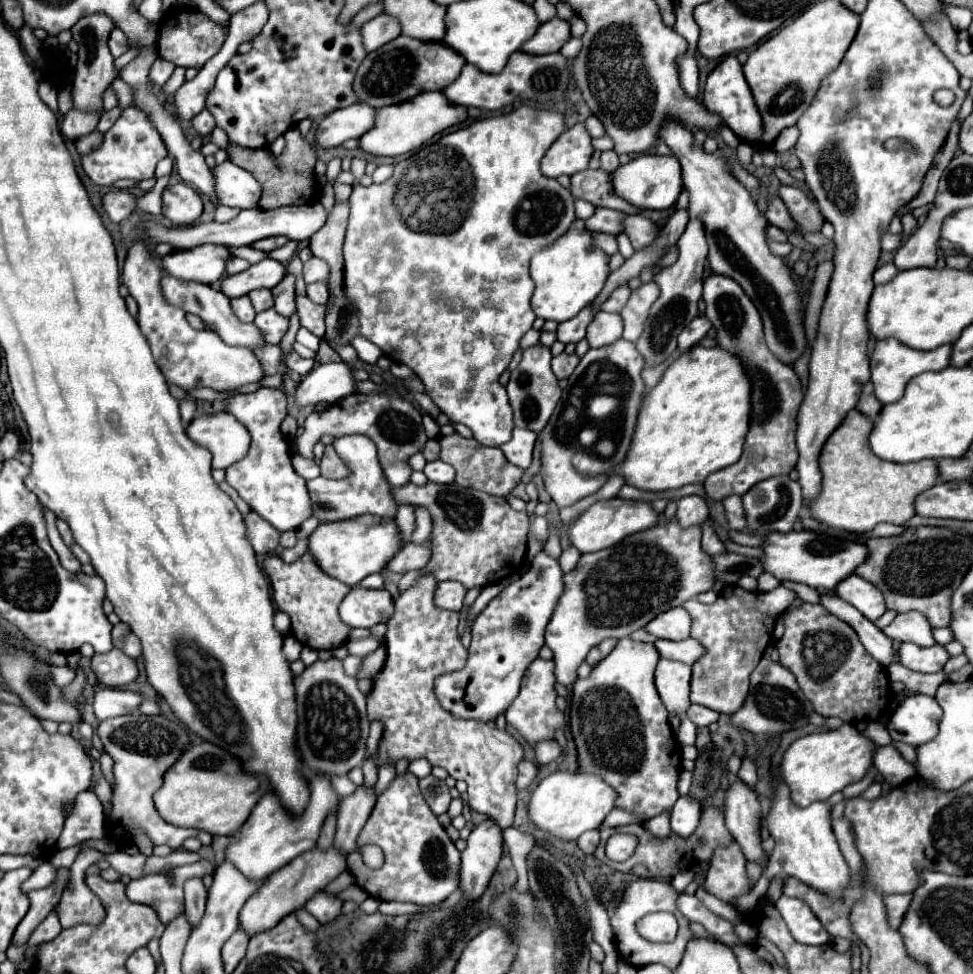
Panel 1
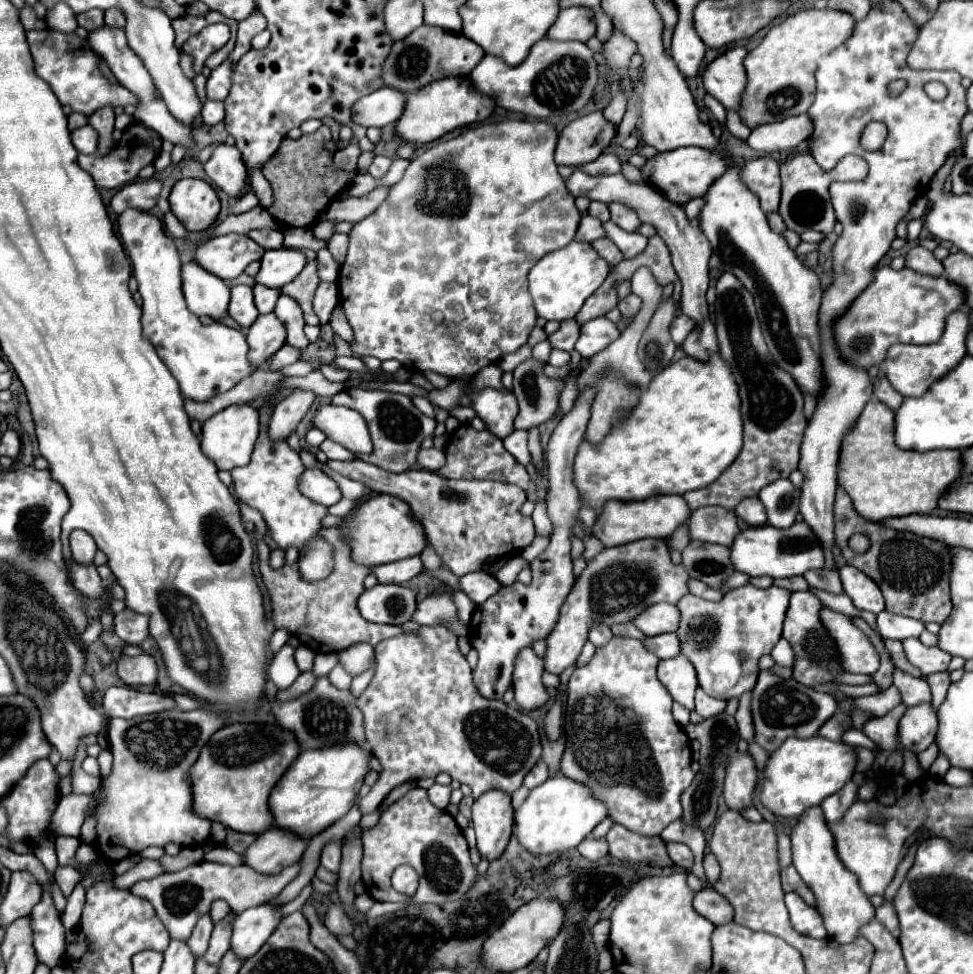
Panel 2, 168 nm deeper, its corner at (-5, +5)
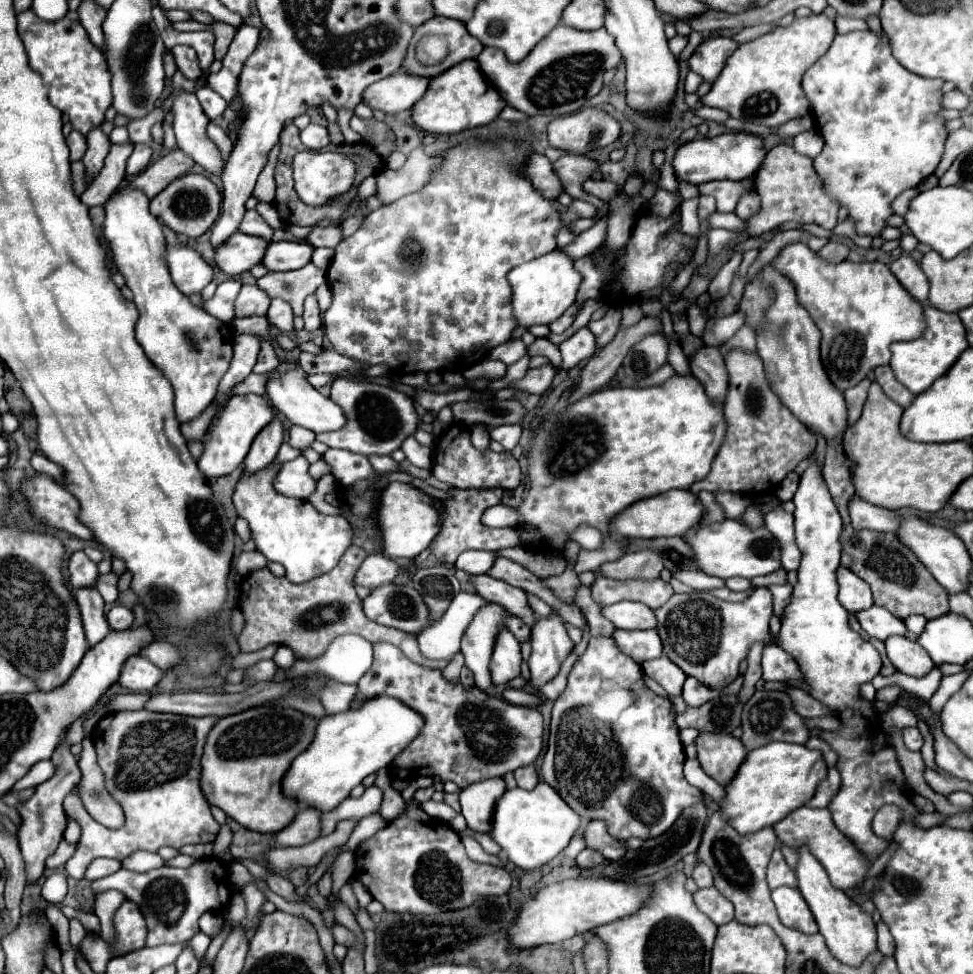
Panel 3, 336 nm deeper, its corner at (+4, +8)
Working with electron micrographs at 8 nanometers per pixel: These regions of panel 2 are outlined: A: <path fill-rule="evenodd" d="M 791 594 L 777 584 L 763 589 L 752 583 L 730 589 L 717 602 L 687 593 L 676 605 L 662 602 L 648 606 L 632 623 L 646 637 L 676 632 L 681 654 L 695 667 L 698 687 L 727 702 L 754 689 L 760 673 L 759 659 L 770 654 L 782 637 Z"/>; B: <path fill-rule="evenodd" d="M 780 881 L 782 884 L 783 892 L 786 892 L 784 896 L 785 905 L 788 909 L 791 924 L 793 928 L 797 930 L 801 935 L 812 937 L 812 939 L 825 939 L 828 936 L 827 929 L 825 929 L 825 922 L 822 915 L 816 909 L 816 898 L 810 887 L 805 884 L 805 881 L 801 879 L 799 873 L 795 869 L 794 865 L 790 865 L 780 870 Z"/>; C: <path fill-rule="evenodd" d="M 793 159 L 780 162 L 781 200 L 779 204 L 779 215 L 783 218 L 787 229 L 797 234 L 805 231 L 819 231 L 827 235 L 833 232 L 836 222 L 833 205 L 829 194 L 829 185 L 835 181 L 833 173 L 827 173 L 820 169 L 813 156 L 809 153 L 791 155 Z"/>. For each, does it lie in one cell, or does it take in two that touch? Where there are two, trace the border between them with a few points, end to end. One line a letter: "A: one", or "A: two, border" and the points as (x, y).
A: two, border (676, 604), (679, 611), (676, 631)
B: two, border (786, 892), (796, 892), (808, 904), (815, 907)
C: one

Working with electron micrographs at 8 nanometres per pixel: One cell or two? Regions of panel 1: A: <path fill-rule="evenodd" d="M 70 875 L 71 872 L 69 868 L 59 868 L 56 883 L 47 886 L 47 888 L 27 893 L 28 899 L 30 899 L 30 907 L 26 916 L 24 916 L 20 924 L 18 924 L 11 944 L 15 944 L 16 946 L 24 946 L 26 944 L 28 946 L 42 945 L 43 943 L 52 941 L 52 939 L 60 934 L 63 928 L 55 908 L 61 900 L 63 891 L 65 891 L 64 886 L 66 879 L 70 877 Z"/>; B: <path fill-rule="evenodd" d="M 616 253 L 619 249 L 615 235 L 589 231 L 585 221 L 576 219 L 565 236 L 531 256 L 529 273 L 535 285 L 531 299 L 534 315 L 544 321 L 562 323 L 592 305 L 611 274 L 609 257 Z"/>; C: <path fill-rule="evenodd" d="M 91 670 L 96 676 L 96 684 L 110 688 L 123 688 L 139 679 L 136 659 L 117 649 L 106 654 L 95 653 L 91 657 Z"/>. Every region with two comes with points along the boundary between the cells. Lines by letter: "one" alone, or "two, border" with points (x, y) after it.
A: two, border (55, 909), (33, 930), (27, 939), (27, 943)
B: two, border (590, 231), (589, 234), (593, 243), (609, 256)
C: one

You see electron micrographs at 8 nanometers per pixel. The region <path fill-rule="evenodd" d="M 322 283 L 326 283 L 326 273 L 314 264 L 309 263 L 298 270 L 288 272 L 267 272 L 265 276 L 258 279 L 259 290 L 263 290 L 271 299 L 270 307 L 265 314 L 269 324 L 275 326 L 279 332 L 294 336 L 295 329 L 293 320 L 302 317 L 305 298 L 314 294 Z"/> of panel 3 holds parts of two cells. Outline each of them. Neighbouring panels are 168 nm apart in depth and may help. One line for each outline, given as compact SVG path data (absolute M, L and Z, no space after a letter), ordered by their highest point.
M311 263L294 271L267 272L265 276L262 276L262 278L257 281L259 290L266 292L270 299L281 298L285 300L285 302L288 302L295 317L302 317L305 298L314 294L315 290L317 290L322 283L326 283L326 273Z
M281 298L271 299L270 307L265 316L269 320L269 324L274 325L280 333L285 332L287 335L294 336L293 320L295 319L295 314L293 314L288 302L285 302Z

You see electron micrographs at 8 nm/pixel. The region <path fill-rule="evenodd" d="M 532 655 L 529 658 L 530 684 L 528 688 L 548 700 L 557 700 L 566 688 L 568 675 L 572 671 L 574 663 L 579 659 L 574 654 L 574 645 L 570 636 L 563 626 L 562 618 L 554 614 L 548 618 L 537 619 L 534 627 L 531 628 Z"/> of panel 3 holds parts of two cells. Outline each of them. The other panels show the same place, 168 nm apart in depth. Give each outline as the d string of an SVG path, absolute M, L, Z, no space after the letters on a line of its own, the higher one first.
M550 614L548 618L537 619L535 626L531 628L531 645L528 688L537 693L558 675L562 663L575 644L568 636L562 618Z
M571 651L566 657L566 660L562 663L558 675L539 690L539 694L542 698L555 701L560 697L560 694L562 694L563 690L566 688L568 675L570 675L574 663L576 663L578 659L579 657L577 654L574 654L574 651Z

